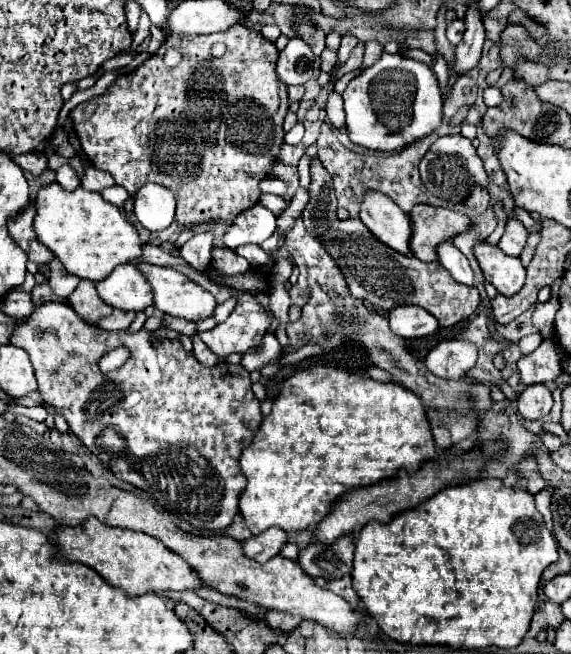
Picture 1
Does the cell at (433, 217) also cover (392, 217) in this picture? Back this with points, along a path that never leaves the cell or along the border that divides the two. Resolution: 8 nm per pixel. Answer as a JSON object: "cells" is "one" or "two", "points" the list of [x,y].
{"cells":"two","points":[[409,215],[412,227],[412,239],[410,242],[412,255]]}

